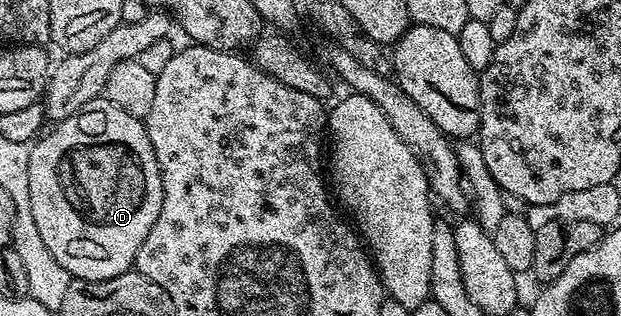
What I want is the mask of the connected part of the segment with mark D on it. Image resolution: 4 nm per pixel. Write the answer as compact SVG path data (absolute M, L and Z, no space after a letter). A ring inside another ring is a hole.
M99 97L85 111L77 111L72 117L68 117L50 130L54 131L47 130L31 146L28 161L28 197L32 201L32 218L36 221L36 229L40 229L40 238L44 241L44 245L48 245L52 257L56 257L56 261L60 261L60 265L64 265L64 269L68 269L68 273L75 279L111 279L131 270L140 245L144 245L144 237L148 237L152 225L156 225L156 217L160 217L162 204L162 178L156 161L156 153L148 141L145 122L124 113L124 109L112 105L109 99Z

